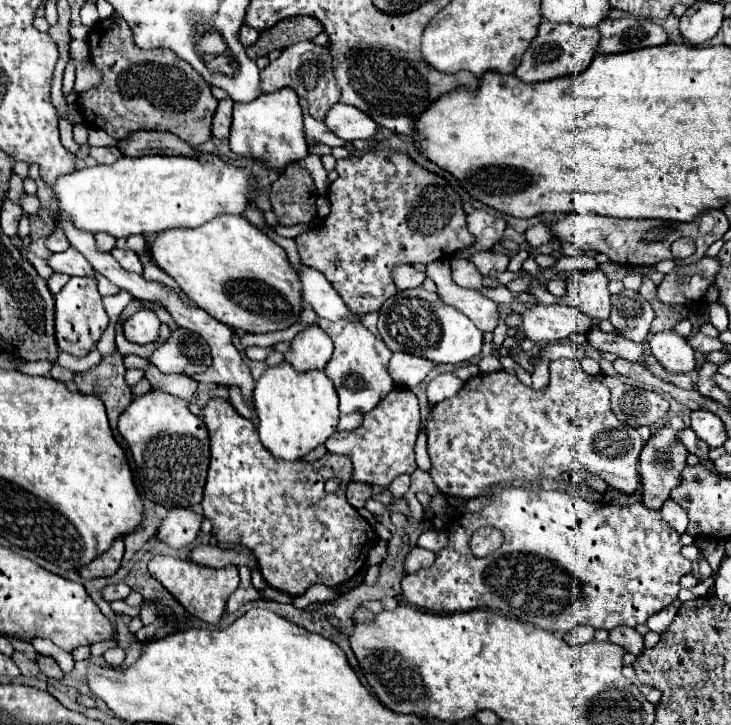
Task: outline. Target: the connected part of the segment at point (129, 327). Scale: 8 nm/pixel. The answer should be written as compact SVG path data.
M138 310L124 322L124 336L134 344L152 344L158 340L160 320L152 310Z

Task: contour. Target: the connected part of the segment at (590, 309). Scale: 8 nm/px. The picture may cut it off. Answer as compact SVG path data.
M600 270L576 274L574 280L580 286L580 310L594 322L610 318L610 292L608 278Z

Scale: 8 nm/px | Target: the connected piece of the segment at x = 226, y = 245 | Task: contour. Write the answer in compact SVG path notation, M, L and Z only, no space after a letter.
M220 214L198 228L164 230L150 244L150 254L196 306L234 330L266 334L298 322L300 282L286 252L244 216Z

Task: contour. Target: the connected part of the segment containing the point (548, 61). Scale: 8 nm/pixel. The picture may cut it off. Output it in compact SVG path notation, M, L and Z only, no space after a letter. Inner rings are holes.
M542 22L538 28L536 38L530 42L528 50L522 56L520 66L516 68L516 76L530 84L530 82L542 82L542 80L552 80L560 76L572 76L584 72L592 58L596 56L596 46L598 46L600 34L598 28L586 28L586 26L576 26L576 24L554 24L554 22Z

